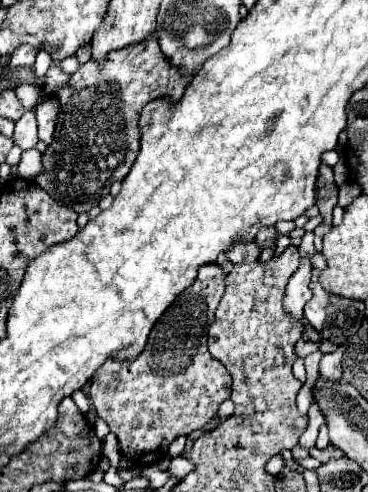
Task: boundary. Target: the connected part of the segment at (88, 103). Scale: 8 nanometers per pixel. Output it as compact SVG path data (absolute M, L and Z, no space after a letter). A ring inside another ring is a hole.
M151 34L141 46L125 46L105 58L105 62L89 60L83 64L67 86L59 88L61 112L57 118L59 136L43 156L45 172L35 182L53 194L59 204L75 212L89 212L109 194L113 182L123 180L139 154L137 118L145 104L159 96L183 96L191 78L181 76L177 66L169 66L165 54Z

